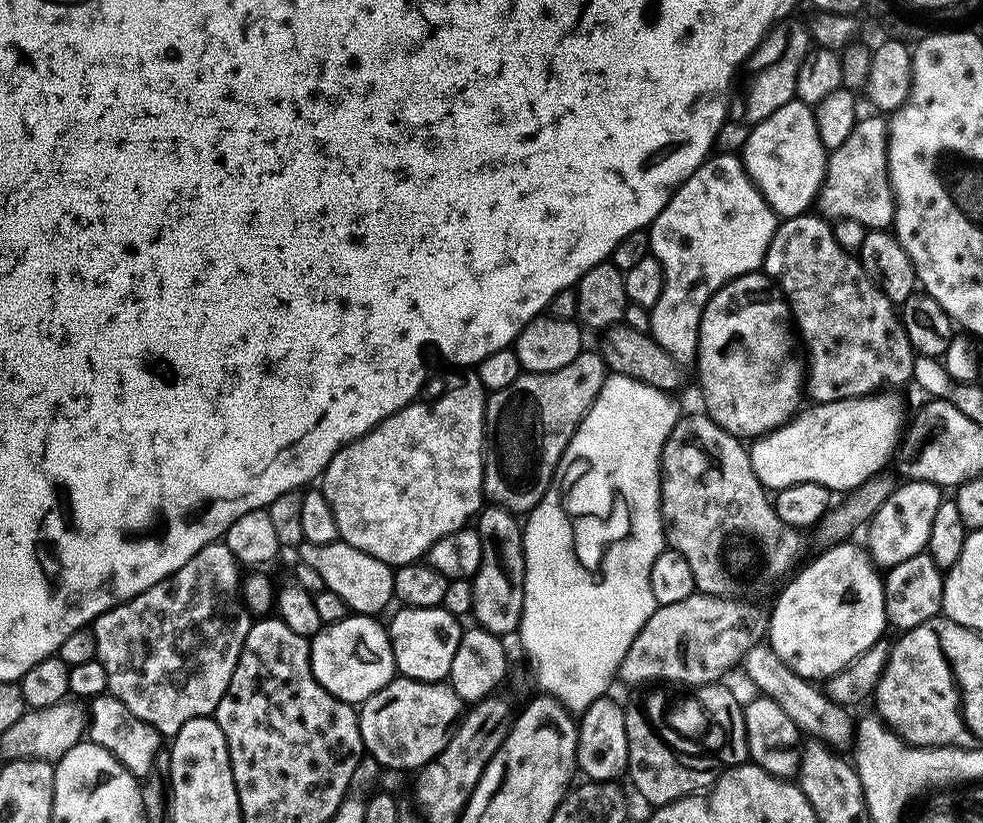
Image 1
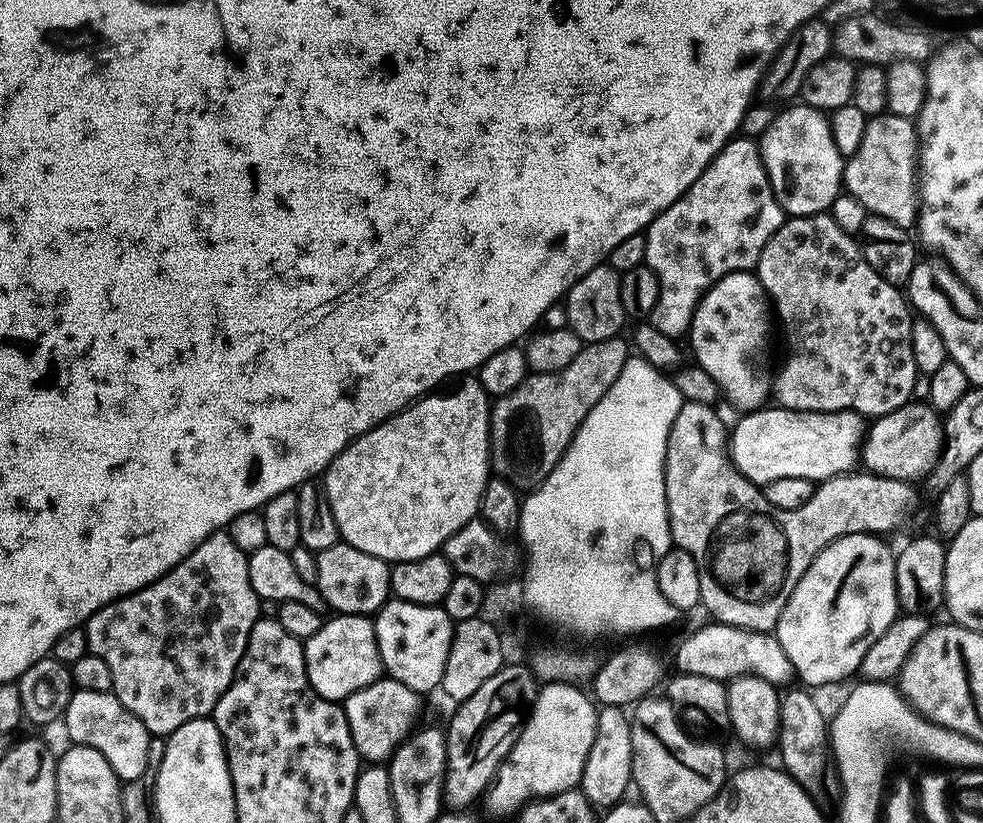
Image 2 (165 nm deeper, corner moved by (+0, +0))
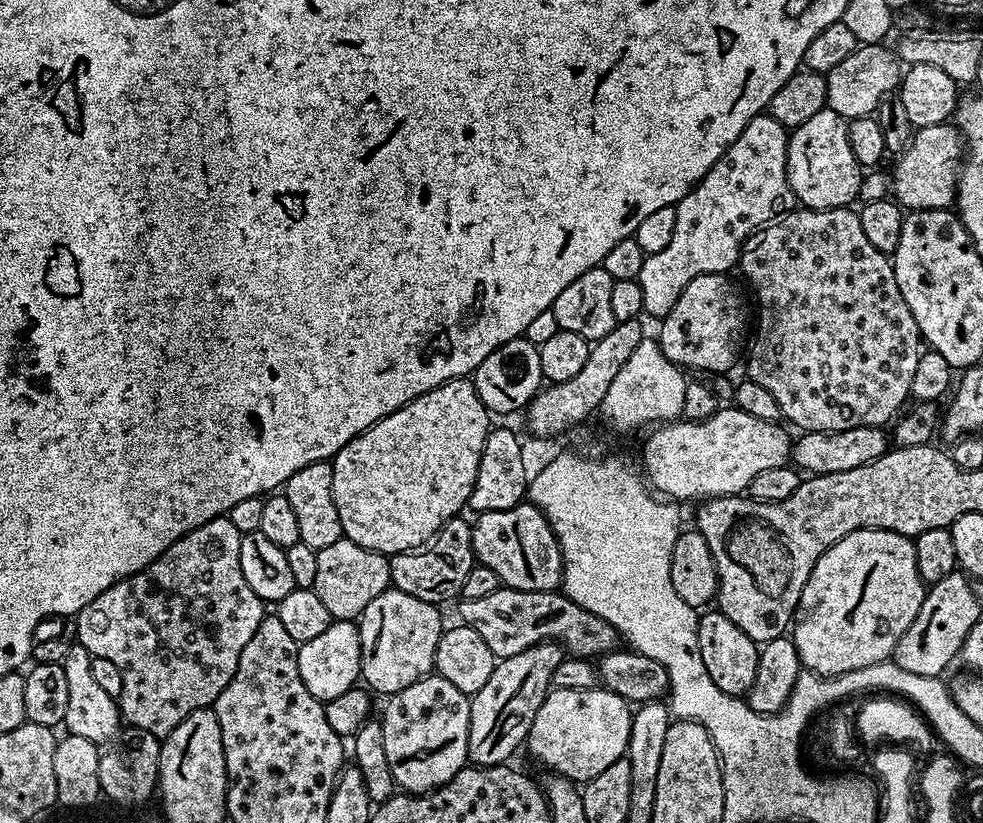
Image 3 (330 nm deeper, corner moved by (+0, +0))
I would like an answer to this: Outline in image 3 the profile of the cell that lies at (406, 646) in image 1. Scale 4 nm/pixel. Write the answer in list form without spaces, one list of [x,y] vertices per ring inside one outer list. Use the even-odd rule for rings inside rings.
[[[394,587],[378,594],[378,598],[366,606],[358,618],[360,680],[373,693],[400,692],[433,671],[442,631],[440,612],[437,605],[422,602],[422,598],[410,598],[410,594],[402,594]]]

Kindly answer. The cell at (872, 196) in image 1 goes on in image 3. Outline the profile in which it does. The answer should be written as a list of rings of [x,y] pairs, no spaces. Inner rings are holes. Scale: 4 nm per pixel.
[[[949,122],[938,126],[917,128],[912,133],[912,141],[908,147],[895,157],[896,165],[890,168],[890,192],[897,204],[905,210],[951,209],[958,196],[958,177],[962,167],[962,157],[966,152],[966,144],[955,123]]]

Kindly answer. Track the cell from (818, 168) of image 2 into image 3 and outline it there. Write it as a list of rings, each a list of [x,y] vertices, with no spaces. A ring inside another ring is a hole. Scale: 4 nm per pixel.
[[[825,106],[818,114],[814,114],[812,118],[806,120],[806,122],[802,122],[801,125],[796,128],[791,129],[790,135],[788,137],[788,187],[793,194],[796,195],[797,201],[805,208],[847,208],[853,202],[852,199],[857,199],[860,196],[860,182],[862,179],[862,169],[860,167],[859,162],[854,158],[854,150],[850,150],[850,138],[848,137],[848,121],[844,120],[838,114],[834,114],[834,110],[830,110],[827,106]]]

